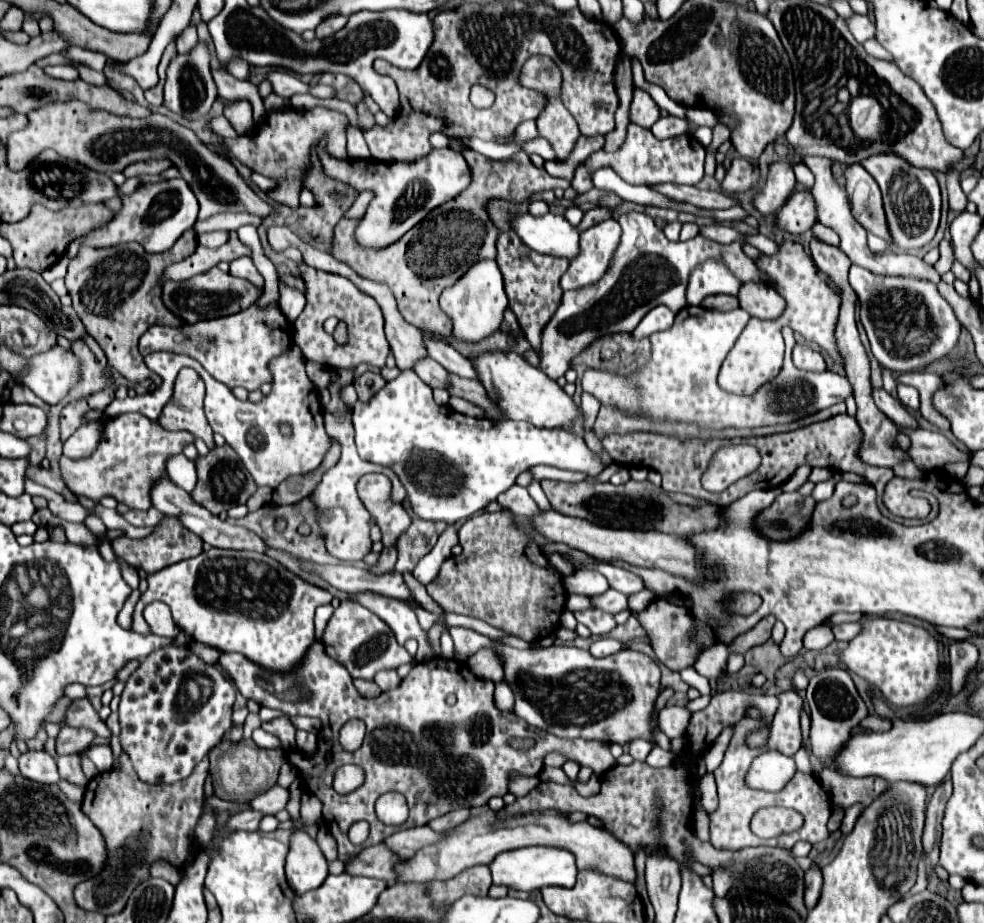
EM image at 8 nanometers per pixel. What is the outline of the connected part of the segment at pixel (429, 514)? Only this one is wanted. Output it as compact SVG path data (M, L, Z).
M403 370L397 378L389 380L367 404L357 400L357 404L353 406L353 426L359 456L367 462L391 468L399 476L407 490L407 500L411 502L411 508L417 516L425 520L441 520L447 524L433 550L423 556L413 570L413 576L421 584L427 584L437 576L439 566L451 556L451 548L458 544L455 524L459 520L465 520L467 516L481 512L501 492L509 490L515 484L515 478L527 468L547 464L561 470L583 472L589 480L595 480L607 468L607 464L603 464L603 460L587 448L585 440L569 428L537 428L525 422L471 418L453 412L453 408L449 406L435 404L431 388L413 370Z

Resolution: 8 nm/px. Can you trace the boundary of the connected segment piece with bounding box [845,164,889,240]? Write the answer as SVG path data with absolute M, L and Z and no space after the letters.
M853 164L845 170L845 178L847 178L845 190L849 194L849 202L857 222L861 222L861 226L867 232L873 232L875 236L887 240L889 232L885 224L881 192L873 176L861 164Z

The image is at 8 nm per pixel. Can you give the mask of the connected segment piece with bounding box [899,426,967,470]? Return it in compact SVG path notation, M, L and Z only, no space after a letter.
M901 426L899 432L909 436L911 446L907 454L919 470L941 468L947 462L967 460L967 456L961 454L941 432L931 432L923 428L901 428Z

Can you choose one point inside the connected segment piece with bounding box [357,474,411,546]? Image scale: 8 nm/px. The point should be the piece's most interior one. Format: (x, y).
(392, 518)

